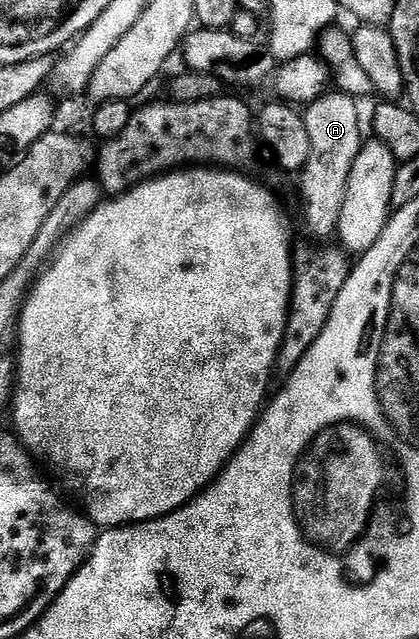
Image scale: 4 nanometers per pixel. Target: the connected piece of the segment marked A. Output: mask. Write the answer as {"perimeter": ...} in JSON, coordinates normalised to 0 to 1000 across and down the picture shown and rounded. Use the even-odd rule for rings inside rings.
{"perimeter":[[[778,144],[766,153],[752,155],[749,160],[737,161],[726,167],[723,183],[733,194],[733,214],[742,225],[742,241],[728,258],[728,264],[716,268],[714,279],[718,279],[718,310],[728,315],[728,354],[757,372],[795,372],[809,357],[809,338],[819,332],[819,313],[828,313],[828,280],[838,277],[838,257],[847,257],[847,244],[857,244],[866,227],[866,214],[862,216],[862,185],[852,180],[854,161],[845,155],[831,153],[823,147],[811,144]]]}

